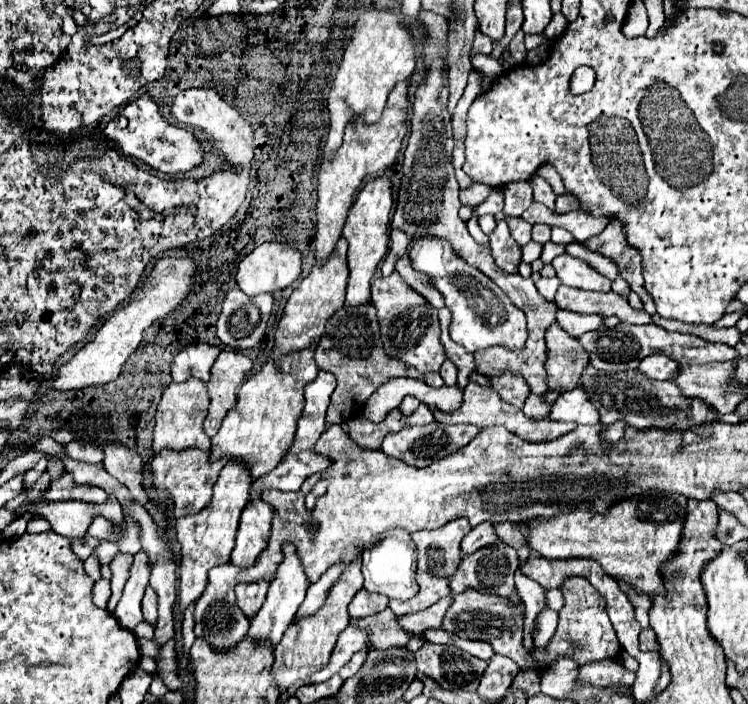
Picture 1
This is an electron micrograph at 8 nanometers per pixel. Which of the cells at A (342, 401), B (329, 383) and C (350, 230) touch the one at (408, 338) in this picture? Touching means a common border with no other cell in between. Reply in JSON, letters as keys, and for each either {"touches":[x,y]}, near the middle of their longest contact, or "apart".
{"A":{"touches":[384,349]},"B":"apart","C":{"touches":[370,291]}}

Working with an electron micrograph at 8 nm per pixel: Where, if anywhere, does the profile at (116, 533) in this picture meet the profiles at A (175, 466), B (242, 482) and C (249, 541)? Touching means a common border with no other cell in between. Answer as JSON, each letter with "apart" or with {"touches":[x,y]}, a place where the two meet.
{"A":"apart","B":"apart","C":"apart"}

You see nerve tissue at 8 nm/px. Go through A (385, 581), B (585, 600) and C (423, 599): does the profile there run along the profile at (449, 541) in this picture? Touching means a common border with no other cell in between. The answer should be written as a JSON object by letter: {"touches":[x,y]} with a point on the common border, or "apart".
{"A":{"touches":[415,551]},"B":"apart","C":{"touches":[432,574]}}

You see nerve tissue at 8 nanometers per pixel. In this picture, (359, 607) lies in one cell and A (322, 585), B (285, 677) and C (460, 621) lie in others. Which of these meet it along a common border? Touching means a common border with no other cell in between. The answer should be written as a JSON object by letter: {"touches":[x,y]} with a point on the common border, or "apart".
{"A":"apart","B":{"touches":[350,602]},"C":"apart"}

